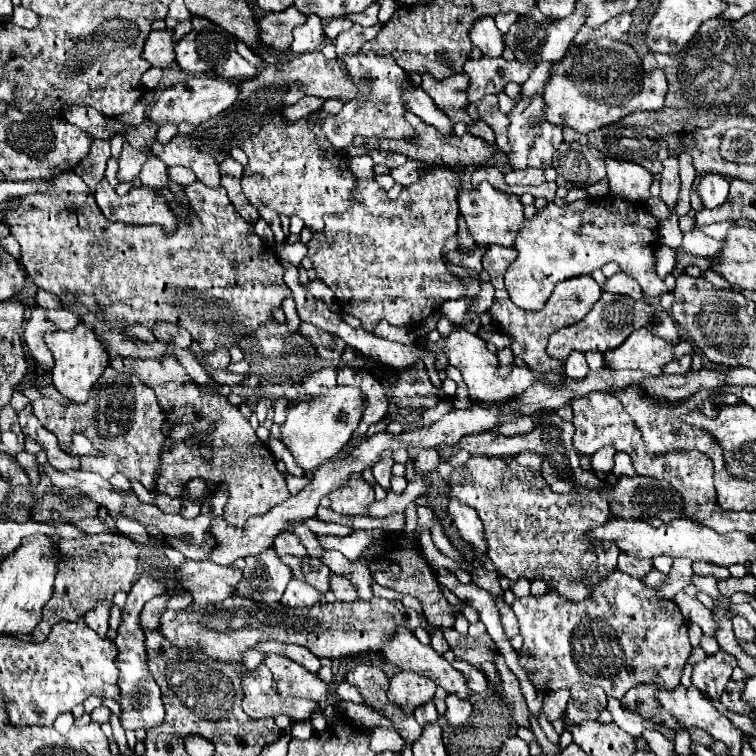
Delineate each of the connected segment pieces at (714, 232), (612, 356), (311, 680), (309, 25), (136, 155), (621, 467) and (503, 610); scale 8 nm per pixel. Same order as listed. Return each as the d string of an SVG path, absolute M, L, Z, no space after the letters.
M724 221L724 223L714 223L714 225L706 225L706 227L700 227L700 225L696 225L694 229L698 229L698 231L702 231L702 233L706 233L706 235L710 235L712 239L724 239L726 235L728 235L728 229L732 229L734 227L734 223L732 221Z
M636 329L620 347L604 353L610 369L638 369L646 375L660 375L662 365L672 361L672 345L652 337L648 329Z
M270 653L270 655L264 655L262 665L266 665L272 671L278 683L280 697L302 697L302 699L312 699L320 705L332 701L328 683L324 683L316 673L306 671L292 659Z
M308 15L306 23L294 29L292 51L294 53L316 51L324 41L326 41L326 35L324 35L324 29L322 29L322 19L316 17L316 15Z
M124 145L122 155L118 159L118 163L120 163L118 179L120 181L132 181L132 179L136 179L138 173L140 173L140 169L142 169L142 165L144 165L144 161L146 161L146 155L144 153L136 151L134 147Z
M616 453L614 455L614 473L616 475L628 475L628 477L634 477L636 475L636 469L632 465L632 459L628 457L628 453Z
M496 597L496 605L500 609L500 619L502 619L502 625L504 625L504 631L506 631L508 639L514 637L514 635L518 635L518 621L516 621L516 615L512 613L512 609L500 597Z

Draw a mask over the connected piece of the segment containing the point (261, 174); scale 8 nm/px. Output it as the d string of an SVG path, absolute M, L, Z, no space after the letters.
M324 111L314 121L314 127L304 118L296 123L282 123L282 115L276 115L276 121L266 123L260 133L242 143L242 149L248 155L242 191L250 205L264 205L286 217L298 215L312 231L324 229L322 217L326 213L342 213L348 209L348 199L352 199L352 191L358 183L350 171L348 155L336 151L321 131L322 117L326 117Z

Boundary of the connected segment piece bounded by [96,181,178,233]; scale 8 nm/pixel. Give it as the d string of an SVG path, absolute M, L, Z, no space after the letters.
M106 181L96 191L98 207L108 221L120 221L126 225L160 225L166 233L178 229L178 219L170 211L168 201L152 187L134 187L128 195L120 197Z

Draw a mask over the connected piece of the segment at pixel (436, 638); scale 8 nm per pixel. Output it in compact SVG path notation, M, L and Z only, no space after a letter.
M436 631L436 633L432 633L432 635L430 635L430 647L432 647L434 651L438 651L440 655L442 655L442 653L446 653L446 651L450 649L448 641L444 641L444 635L442 635L440 631Z

